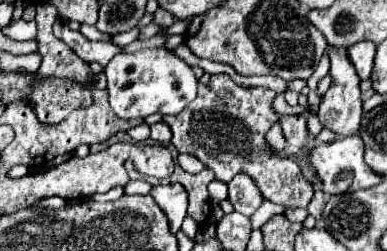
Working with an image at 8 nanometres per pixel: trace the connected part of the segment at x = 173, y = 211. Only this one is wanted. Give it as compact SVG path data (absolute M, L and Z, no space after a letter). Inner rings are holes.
M167 183L167 185L157 185L150 191L150 195L157 201L157 205L165 211L171 231L177 233L183 217L187 215L187 191L179 183Z

